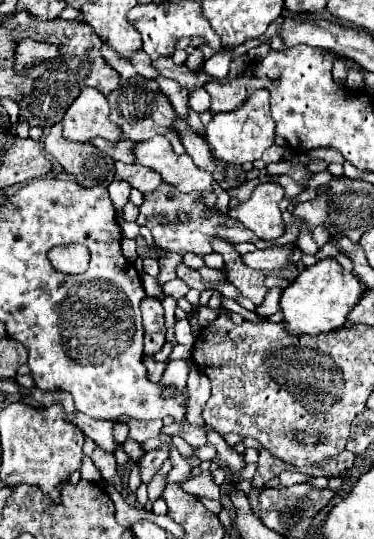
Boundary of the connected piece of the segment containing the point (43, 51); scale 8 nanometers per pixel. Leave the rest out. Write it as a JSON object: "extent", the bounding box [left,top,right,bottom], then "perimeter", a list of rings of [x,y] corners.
{"extent":[16,40,58,72],"perimeter":[[[22,40],[18,46],[16,46],[16,70],[22,72],[26,68],[32,68],[40,62],[46,62],[46,60],[52,60],[52,58],[58,58],[58,48],[52,46],[52,44],[46,44],[46,42],[36,42],[36,40]]]}

